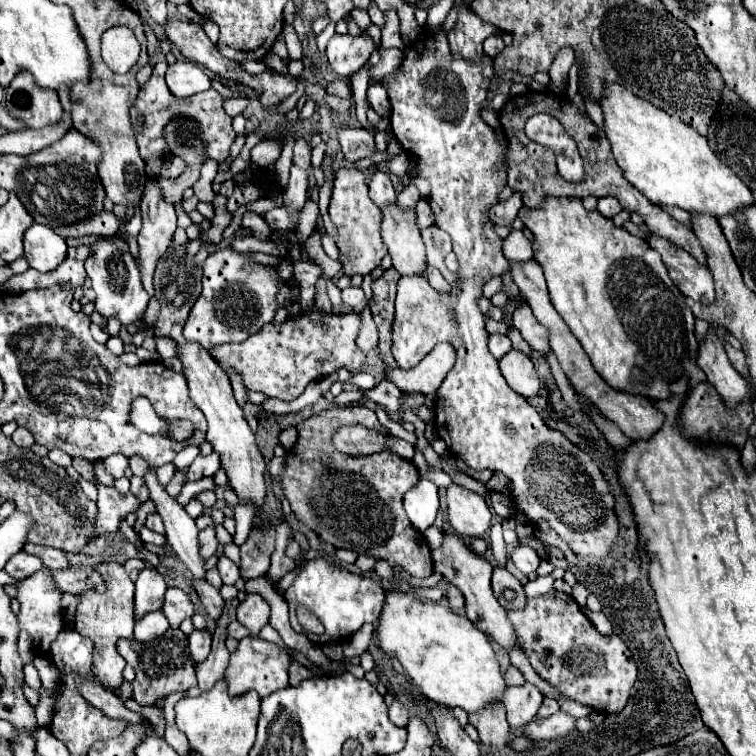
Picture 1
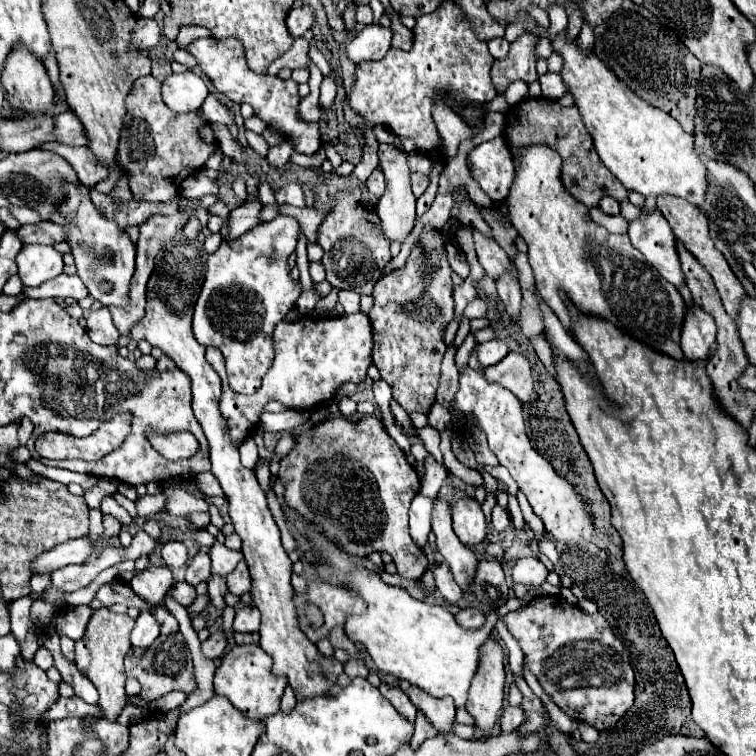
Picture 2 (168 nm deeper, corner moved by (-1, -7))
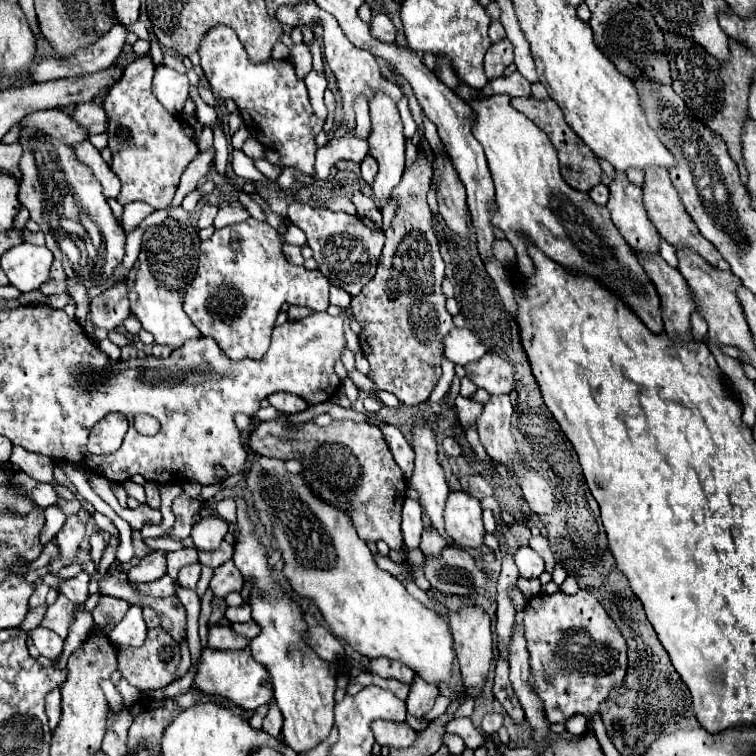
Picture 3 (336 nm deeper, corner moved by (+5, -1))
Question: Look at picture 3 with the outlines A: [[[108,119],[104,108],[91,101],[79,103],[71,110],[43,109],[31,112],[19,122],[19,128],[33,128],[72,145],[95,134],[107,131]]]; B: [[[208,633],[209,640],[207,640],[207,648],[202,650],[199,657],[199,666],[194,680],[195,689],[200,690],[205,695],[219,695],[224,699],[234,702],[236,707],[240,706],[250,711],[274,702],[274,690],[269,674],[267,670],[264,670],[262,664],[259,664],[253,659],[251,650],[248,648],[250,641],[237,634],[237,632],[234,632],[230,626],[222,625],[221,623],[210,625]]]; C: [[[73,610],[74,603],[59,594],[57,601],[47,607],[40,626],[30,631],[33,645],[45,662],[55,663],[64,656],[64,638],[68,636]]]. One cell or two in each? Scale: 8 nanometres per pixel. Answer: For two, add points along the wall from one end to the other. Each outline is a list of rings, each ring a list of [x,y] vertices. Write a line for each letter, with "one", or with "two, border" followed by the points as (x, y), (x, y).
A: two, border (69, 110), (70, 117), (85, 130), (88, 136)
B: two, border (207, 647), (215, 649), (247, 647)
C: two, border (40, 625), (56, 632), (63, 639)

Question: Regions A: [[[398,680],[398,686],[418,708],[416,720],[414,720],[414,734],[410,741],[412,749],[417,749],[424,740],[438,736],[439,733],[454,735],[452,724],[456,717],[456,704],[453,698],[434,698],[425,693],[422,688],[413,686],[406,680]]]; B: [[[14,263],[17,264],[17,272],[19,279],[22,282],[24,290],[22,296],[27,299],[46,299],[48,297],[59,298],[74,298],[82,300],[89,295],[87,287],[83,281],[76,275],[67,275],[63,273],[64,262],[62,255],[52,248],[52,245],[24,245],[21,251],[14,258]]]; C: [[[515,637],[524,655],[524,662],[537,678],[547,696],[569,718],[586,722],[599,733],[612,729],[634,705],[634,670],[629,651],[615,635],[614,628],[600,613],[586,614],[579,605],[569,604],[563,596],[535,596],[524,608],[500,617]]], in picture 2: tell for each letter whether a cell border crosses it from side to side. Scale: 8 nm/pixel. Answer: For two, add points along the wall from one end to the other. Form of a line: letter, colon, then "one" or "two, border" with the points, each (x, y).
A: two, border (418, 710), (430, 721), (439, 732)
B: two, border (62, 273), (36, 287), (24, 287)
C: one

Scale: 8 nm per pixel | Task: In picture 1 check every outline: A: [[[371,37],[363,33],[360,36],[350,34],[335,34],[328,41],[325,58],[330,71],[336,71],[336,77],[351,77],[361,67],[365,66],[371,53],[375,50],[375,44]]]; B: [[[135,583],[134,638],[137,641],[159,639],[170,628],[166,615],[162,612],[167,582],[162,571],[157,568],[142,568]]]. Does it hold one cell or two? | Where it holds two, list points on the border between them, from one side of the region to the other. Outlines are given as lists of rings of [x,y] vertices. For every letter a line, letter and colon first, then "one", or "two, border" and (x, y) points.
A: one
B: two, border (161, 610), (149, 611), (144, 616), (135, 620)

